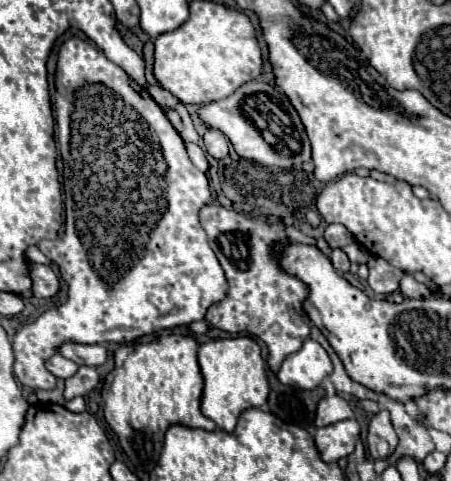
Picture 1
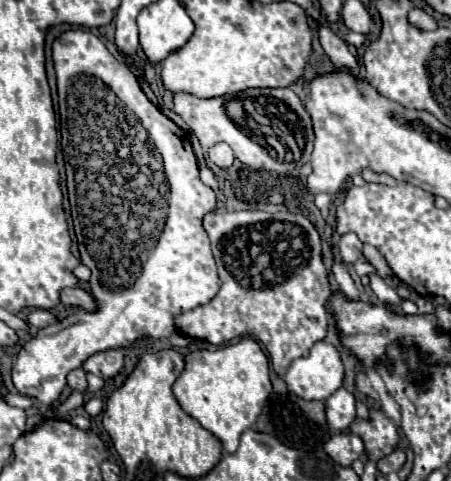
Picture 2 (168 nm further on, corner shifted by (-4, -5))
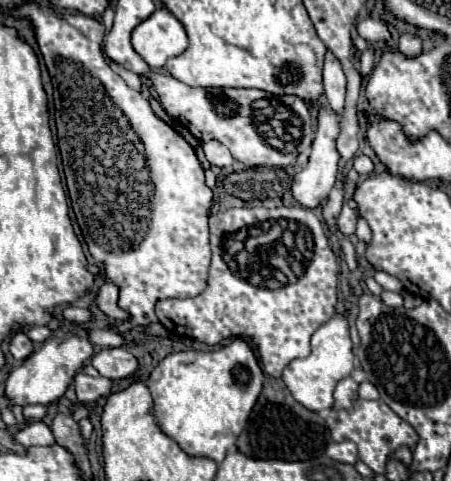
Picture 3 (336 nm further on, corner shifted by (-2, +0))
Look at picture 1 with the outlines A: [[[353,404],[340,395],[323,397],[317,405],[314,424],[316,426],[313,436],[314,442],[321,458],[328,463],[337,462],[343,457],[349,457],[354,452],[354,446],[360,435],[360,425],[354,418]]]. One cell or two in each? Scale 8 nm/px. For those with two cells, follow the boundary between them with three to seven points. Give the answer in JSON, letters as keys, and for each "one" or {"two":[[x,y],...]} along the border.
{"A":{"two":[[353,418],[346,418],[317,428]]}}

